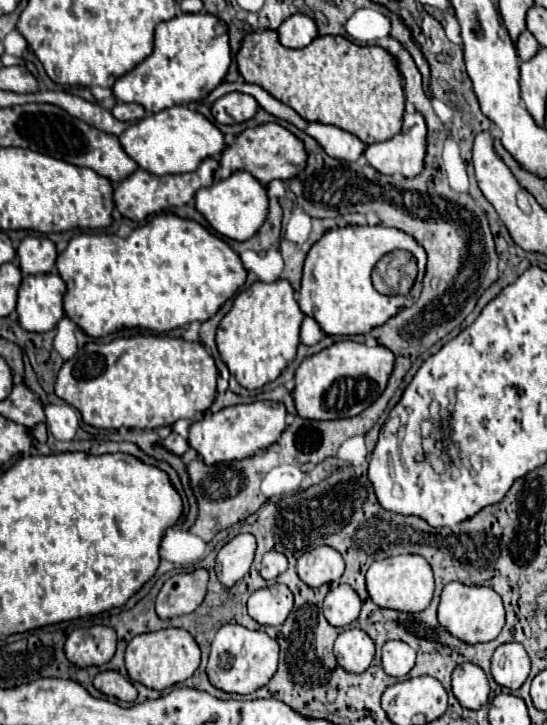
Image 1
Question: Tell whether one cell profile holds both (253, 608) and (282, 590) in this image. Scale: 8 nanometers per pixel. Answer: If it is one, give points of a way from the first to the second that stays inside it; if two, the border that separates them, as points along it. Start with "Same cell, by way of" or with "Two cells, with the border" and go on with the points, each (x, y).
Same cell, by way of (267, 600)

